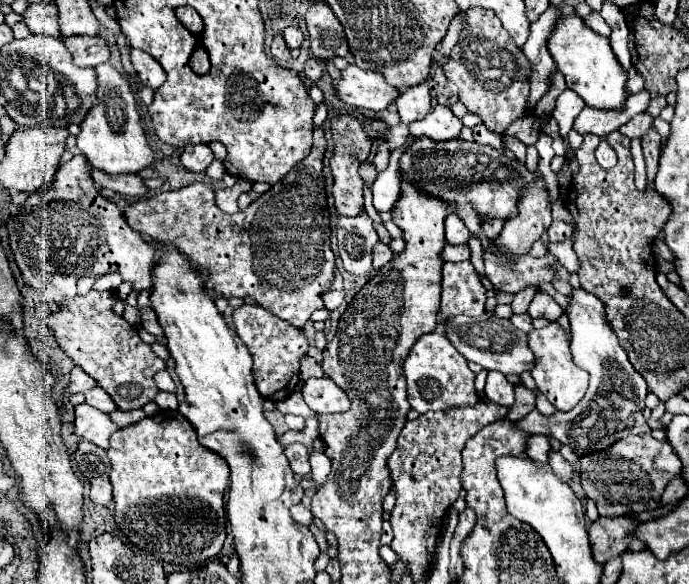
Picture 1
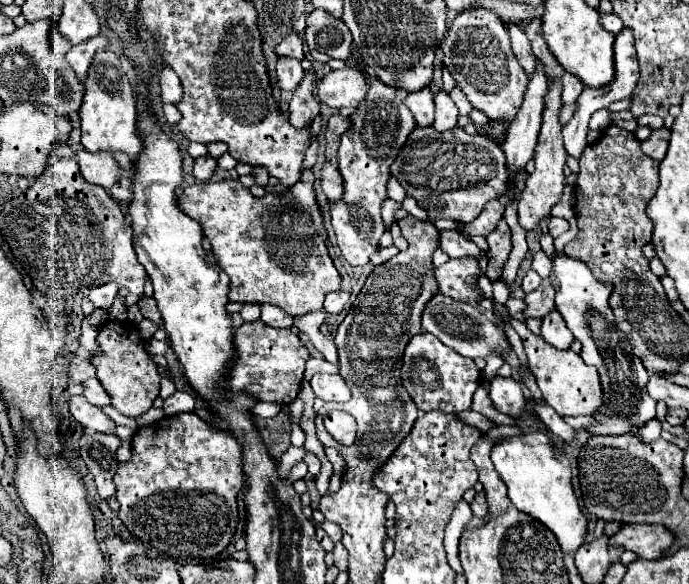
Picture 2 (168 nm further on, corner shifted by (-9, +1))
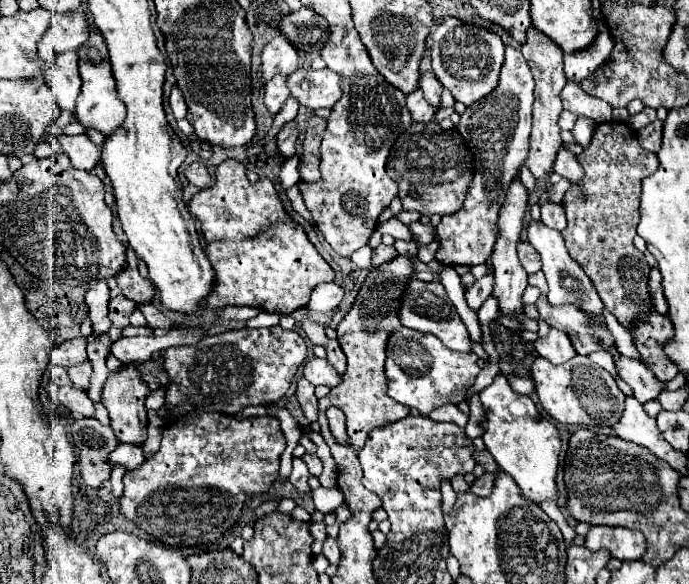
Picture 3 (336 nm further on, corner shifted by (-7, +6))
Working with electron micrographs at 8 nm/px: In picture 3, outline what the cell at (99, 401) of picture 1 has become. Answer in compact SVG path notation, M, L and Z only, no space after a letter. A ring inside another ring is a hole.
M81 363L81 365L69 367L67 373L69 373L71 383L73 383L77 389L87 391L87 387L89 387L89 377L91 377L91 363Z

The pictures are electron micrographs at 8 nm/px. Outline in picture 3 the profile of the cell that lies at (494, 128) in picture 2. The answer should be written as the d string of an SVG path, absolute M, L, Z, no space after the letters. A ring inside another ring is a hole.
M507 47L505 49L505 63L501 67L501 77L499 77L499 87L483 97L483 101L477 101L475 105L469 105L465 113L461 113L461 121L457 125L457 131L463 135L467 141L469 149L473 151L473 165L475 165L475 179L467 191L467 199L463 203L463 209L459 209L453 215L445 215L441 223L437 225L439 233L439 251L437 251L437 261L443 265L479 265L489 259L493 252L493 247L497 239L497 220L501 203L505 199L505 193L509 189L511 179L519 173L523 167L523 161L529 151L529 133L531 133L531 107L533 107L533 77L531 69L521 55L517 47Z

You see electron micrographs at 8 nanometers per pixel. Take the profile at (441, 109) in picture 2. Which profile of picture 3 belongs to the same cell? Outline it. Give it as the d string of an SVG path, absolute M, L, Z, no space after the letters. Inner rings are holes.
M421 73L419 87L423 89L427 103L433 105L435 109L441 109L441 91L443 91L443 85L439 85L439 79L433 73Z

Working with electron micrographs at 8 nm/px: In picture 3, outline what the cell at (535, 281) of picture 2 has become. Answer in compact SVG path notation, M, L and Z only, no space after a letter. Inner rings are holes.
M521 241L521 243L517 245L517 253L519 253L519 261L521 261L523 269L525 269L529 275L533 275L533 273L537 273L537 271L541 269L539 255L537 255L537 251L535 251L527 241Z

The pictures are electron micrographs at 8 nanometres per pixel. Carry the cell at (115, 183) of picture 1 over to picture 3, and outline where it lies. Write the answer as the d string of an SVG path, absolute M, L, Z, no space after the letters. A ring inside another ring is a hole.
M85 133L77 137L69 135L57 135L63 153L71 159L71 165L75 169L93 171L93 167L101 161L101 147L97 147Z

